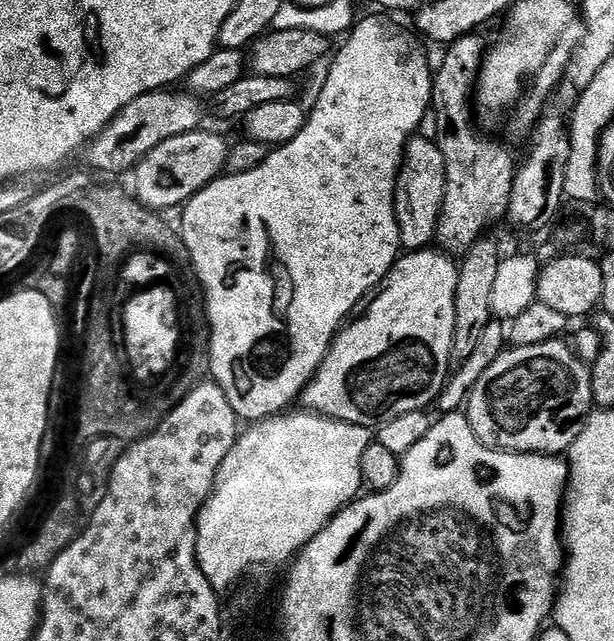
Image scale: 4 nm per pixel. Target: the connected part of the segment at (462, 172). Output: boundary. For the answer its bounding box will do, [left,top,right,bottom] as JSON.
[432,35,516,258]

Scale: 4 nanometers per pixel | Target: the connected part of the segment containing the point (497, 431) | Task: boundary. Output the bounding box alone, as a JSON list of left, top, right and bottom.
[466,338,593,456]

